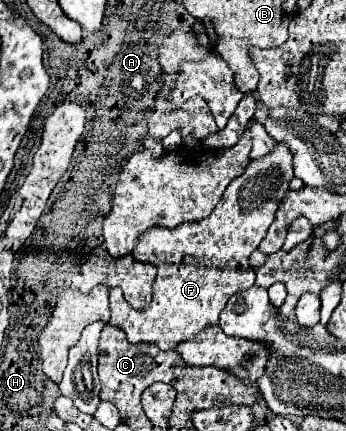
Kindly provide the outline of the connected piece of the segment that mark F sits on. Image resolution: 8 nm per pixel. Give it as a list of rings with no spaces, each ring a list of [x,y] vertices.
[[[277,143],[275,149],[257,161],[251,161],[249,167],[241,177],[237,177],[223,193],[223,199],[217,203],[217,209],[201,221],[195,223],[181,223],[175,229],[163,229],[153,227],[147,233],[137,237],[137,245],[133,249],[135,261],[147,261],[157,267],[157,279],[153,283],[153,299],[147,309],[133,309],[122,296],[119,287],[109,290],[110,319],[109,324],[125,331],[129,343],[153,343],[161,351],[175,349],[177,343],[183,339],[195,337],[199,331],[205,329],[205,325],[217,325],[219,313],[227,305],[227,299],[233,293],[239,293],[243,289],[249,289],[255,285],[255,271],[249,265],[251,253],[257,249],[261,239],[265,237],[269,225],[273,223],[275,211],[283,199],[283,195],[289,191],[289,181],[293,179],[293,165],[291,165],[291,153],[283,143]]]

